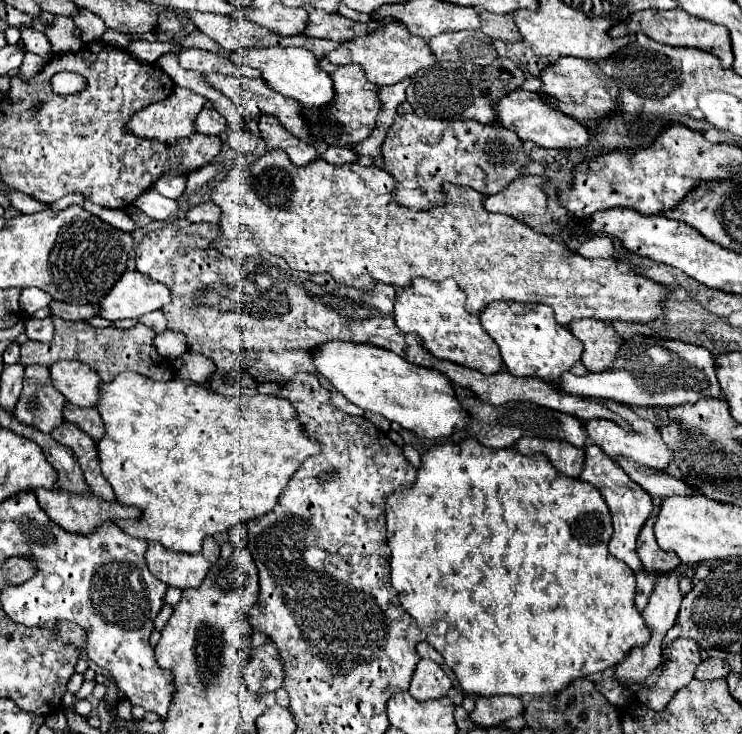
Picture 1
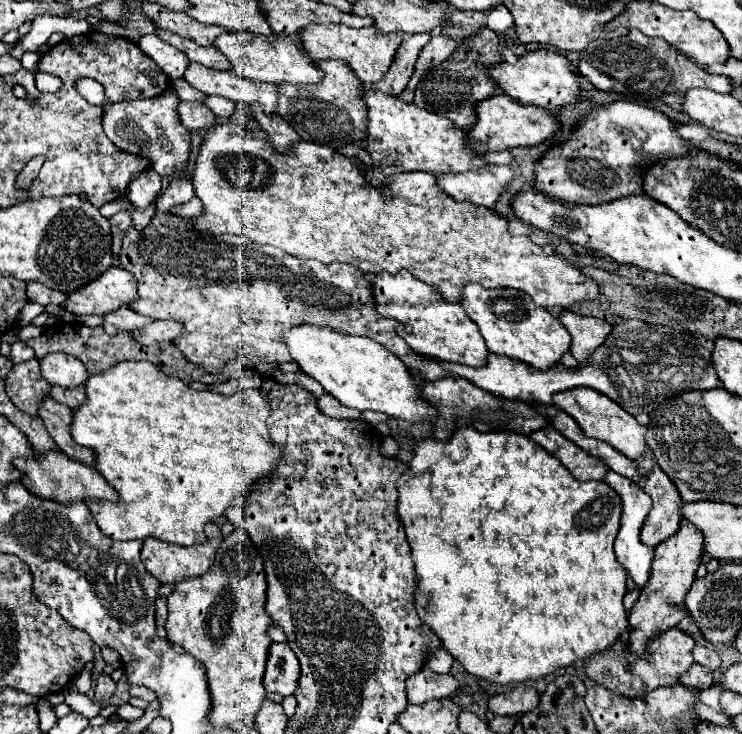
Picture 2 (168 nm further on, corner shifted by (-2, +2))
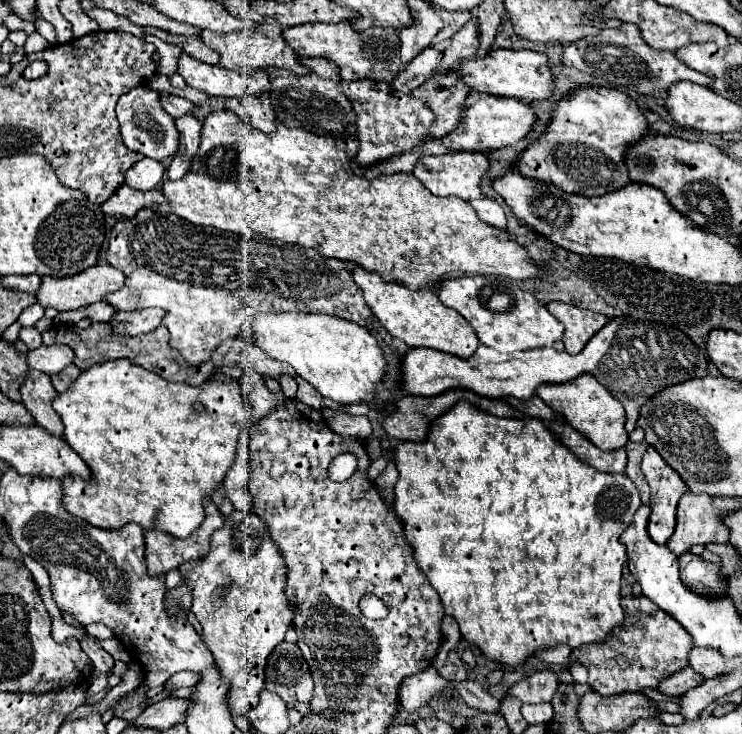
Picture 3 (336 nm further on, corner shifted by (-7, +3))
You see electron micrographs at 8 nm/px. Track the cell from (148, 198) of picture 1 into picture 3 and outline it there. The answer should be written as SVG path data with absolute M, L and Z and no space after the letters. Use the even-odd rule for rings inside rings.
M143 158L125 172L125 184L137 190L153 190L163 180L163 164L151 158Z

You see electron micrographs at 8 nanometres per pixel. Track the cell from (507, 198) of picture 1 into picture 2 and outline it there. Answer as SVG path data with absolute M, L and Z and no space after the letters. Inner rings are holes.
M488 165L458 175L440 175L438 185L456 201L468 201L494 209L500 195L514 181L514 171L508 165Z

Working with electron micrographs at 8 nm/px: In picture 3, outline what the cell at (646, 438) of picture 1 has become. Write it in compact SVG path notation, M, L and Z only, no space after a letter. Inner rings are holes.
M583 374L581 378L575 378L573 382L561 382L561 384L541 384L537 388L537 396L557 414L563 416L563 420L579 430L585 438L589 438L597 448L601 450L617 450L629 442L629 436L625 432L625 410L617 398L613 398L605 386L601 386L593 374Z

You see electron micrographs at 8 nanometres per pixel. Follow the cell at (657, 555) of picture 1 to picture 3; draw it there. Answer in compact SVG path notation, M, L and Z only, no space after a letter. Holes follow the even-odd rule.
M653 446L647 448L641 470L651 486L651 516L647 530L653 542L665 544L675 530L677 502L689 488Z

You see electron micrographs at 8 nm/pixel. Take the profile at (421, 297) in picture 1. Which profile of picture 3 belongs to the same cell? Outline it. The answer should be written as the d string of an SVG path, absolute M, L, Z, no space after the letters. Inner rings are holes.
M355 266L353 280L361 288L361 294L369 310L373 312L373 316L379 320L379 324L393 338L403 340L407 346L411 348L425 346L425 348L449 352L461 358L469 358L477 350L479 340L477 340L475 330L469 326L469 322L465 322L465 318L461 318L461 314L457 314L453 308L443 306L435 292L409 290L407 286L399 282L387 282L377 272L369 272L361 266Z

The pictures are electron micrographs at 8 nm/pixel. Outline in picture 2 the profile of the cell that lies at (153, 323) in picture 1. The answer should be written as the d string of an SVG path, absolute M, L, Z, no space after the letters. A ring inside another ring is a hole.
M124 307L120 311L114 311L110 315L104 317L104 329L108 335L118 335L120 331L126 331L126 333L132 333L136 331L138 327L144 327L148 323L152 323L154 319L152 317L144 317L144 315L138 315L136 311L132 311L130 307Z

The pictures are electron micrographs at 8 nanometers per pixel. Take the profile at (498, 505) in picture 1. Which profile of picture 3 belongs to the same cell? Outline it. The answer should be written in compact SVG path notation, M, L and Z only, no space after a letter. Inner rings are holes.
M457 402L453 410L447 410L441 414L441 418L433 420L433 426L429 426L429 438L425 438L425 442L401 442L393 452L393 460L399 470L399 480L395 484L395 512L405 526L405 540L409 540L413 546L413 556L419 568L427 574L429 582L441 596L445 614L451 614L457 620L463 638L471 646L479 646L487 658L505 662L509 666L523 664L533 652L547 646L567 644L577 648L581 644L601 642L615 626L621 624L623 608L619 582L627 554L625 546L619 542L619 536L641 506L639 490L631 478L625 474L599 472L593 466L577 460L577 456L573 456L573 452L567 450L539 418L497 418L477 410L477 406L469 406L469 402Z

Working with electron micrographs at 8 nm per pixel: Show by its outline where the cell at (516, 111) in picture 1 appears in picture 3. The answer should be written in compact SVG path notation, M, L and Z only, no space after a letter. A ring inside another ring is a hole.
M471 92L461 106L461 124L453 132L445 134L441 142L451 150L469 150L469 152L489 152L525 138L535 124L533 110L515 98L495 98L481 92Z

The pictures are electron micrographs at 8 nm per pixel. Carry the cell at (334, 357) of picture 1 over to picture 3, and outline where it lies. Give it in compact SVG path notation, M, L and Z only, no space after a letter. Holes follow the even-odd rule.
M305 312L257 314L247 330L241 328L241 338L251 340L269 358L291 364L297 376L307 380L323 398L339 404L371 402L385 372L383 352L369 330L339 316Z

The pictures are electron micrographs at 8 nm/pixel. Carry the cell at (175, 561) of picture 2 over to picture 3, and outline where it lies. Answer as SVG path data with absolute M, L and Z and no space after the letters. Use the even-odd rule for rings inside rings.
M205 498L203 502L205 506L205 520L203 524L189 536L189 538L173 538L161 530L145 530L145 564L147 564L147 572L151 576L157 576L157 574L167 574L169 570L181 566L183 562L189 562L189 560L197 560L197 558L203 558L207 552L209 552L209 540L211 540L211 534L223 526L223 516L219 512L219 508L211 502L211 498Z

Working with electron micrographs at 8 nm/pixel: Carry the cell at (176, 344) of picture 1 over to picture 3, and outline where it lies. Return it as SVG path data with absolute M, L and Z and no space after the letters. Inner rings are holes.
M147 308L147 310L133 310L133 312L115 312L109 320L113 334L117 336L139 336L145 332L155 330L165 312L159 308Z

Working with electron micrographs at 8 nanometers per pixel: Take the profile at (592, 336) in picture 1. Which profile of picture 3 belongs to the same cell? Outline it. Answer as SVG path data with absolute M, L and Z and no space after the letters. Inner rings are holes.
M549 302L545 308L563 322L565 334L563 334L563 344L569 354L579 354L583 346L591 340L593 334L597 334L609 320L603 314L591 312L577 308L573 304L565 302Z

